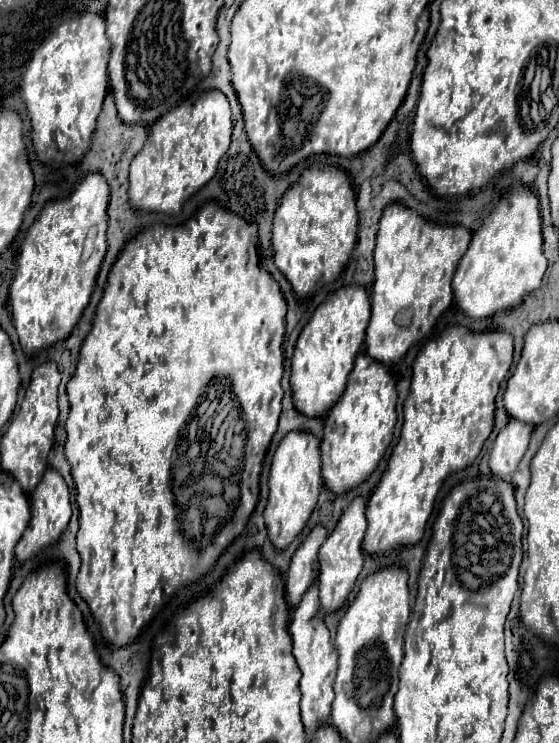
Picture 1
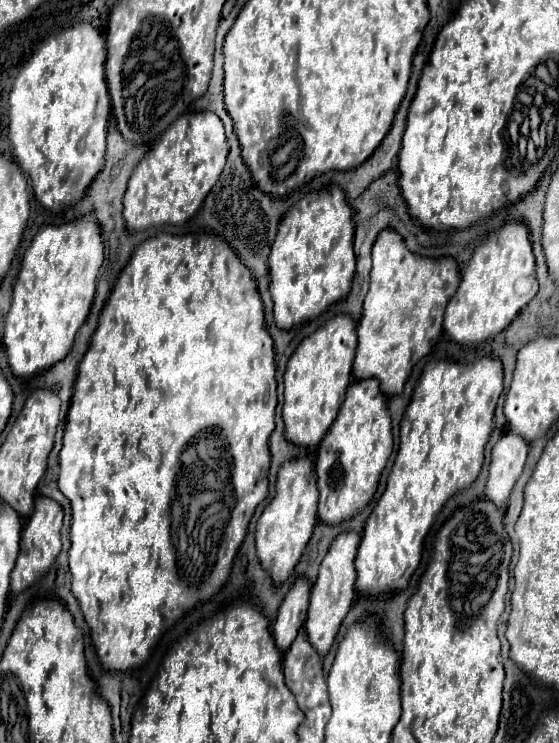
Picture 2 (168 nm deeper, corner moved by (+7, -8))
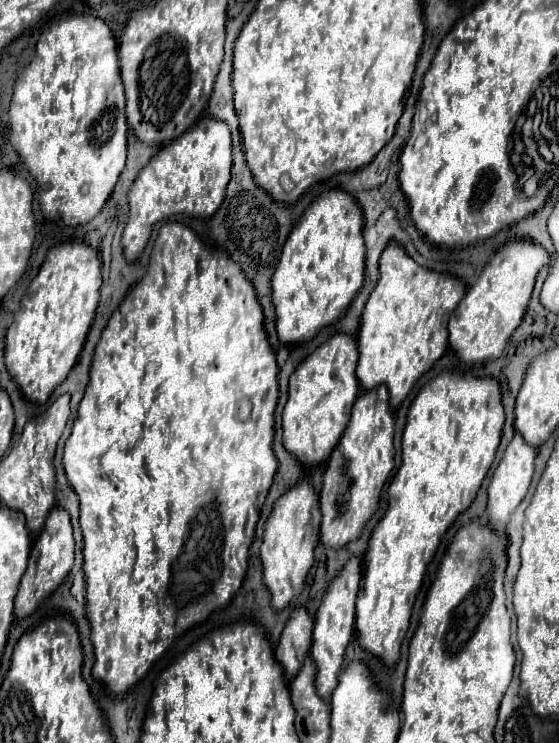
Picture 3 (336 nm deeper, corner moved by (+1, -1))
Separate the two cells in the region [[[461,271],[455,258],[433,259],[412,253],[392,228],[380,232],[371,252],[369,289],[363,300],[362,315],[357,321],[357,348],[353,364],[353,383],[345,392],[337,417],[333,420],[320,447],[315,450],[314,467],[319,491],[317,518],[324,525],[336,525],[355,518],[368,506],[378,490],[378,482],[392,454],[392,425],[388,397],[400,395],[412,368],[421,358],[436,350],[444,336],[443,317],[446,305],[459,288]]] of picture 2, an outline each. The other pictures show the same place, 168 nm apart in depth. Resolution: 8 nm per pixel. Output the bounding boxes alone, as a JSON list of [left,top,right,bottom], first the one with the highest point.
[[353,228,461,397],[314,377,392,525]]

